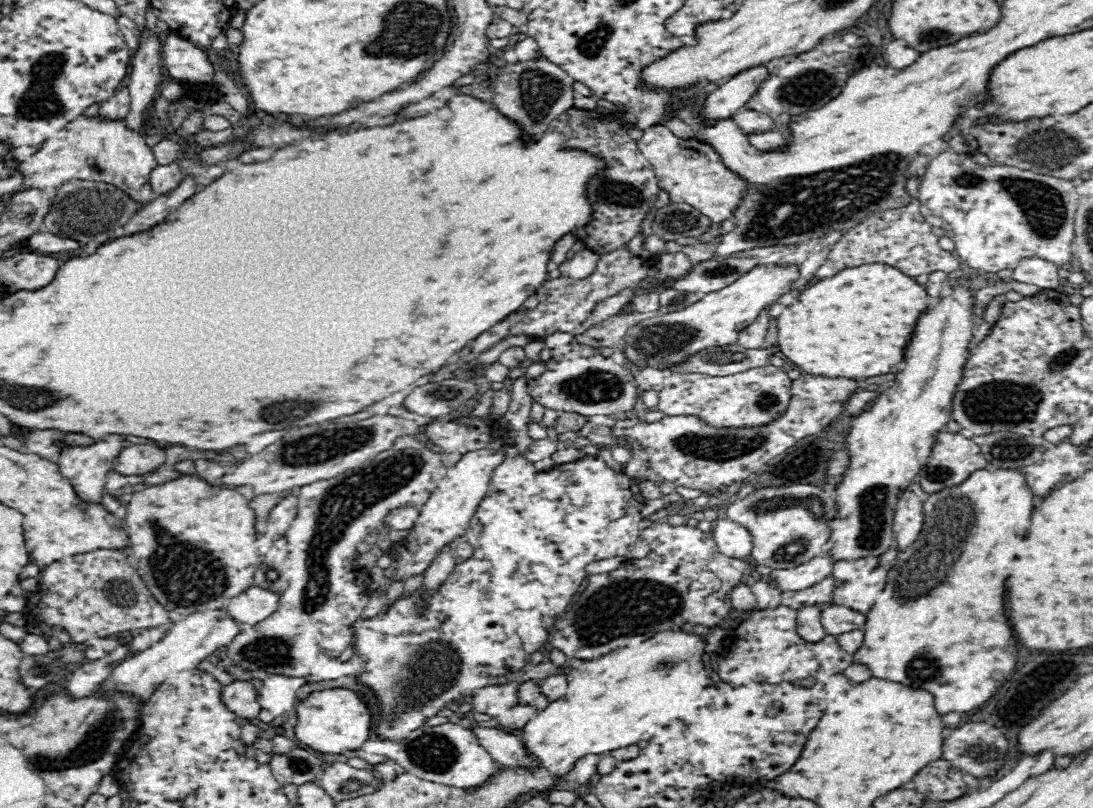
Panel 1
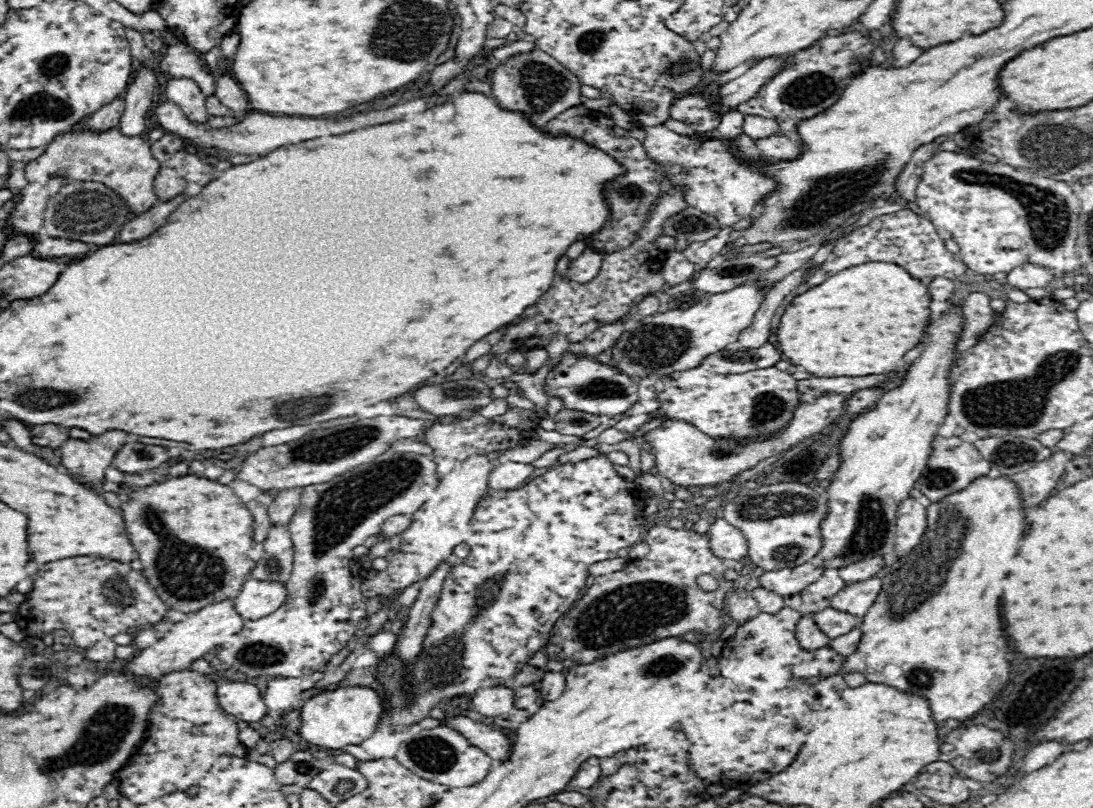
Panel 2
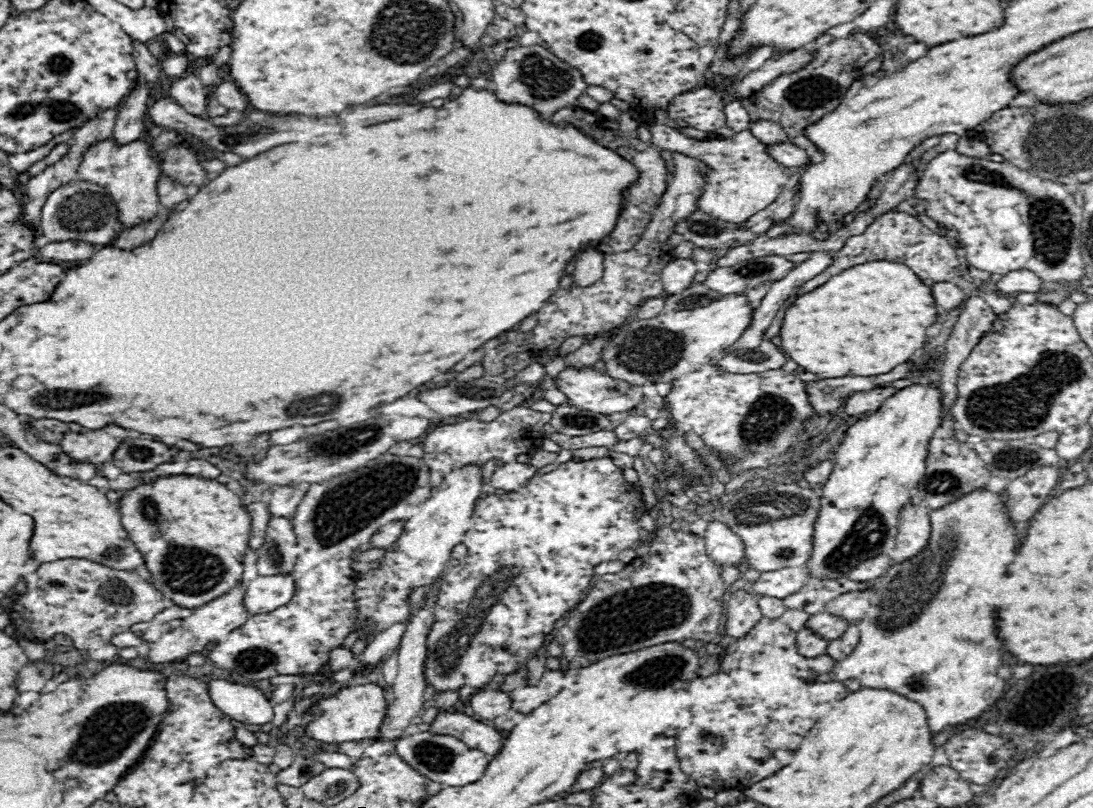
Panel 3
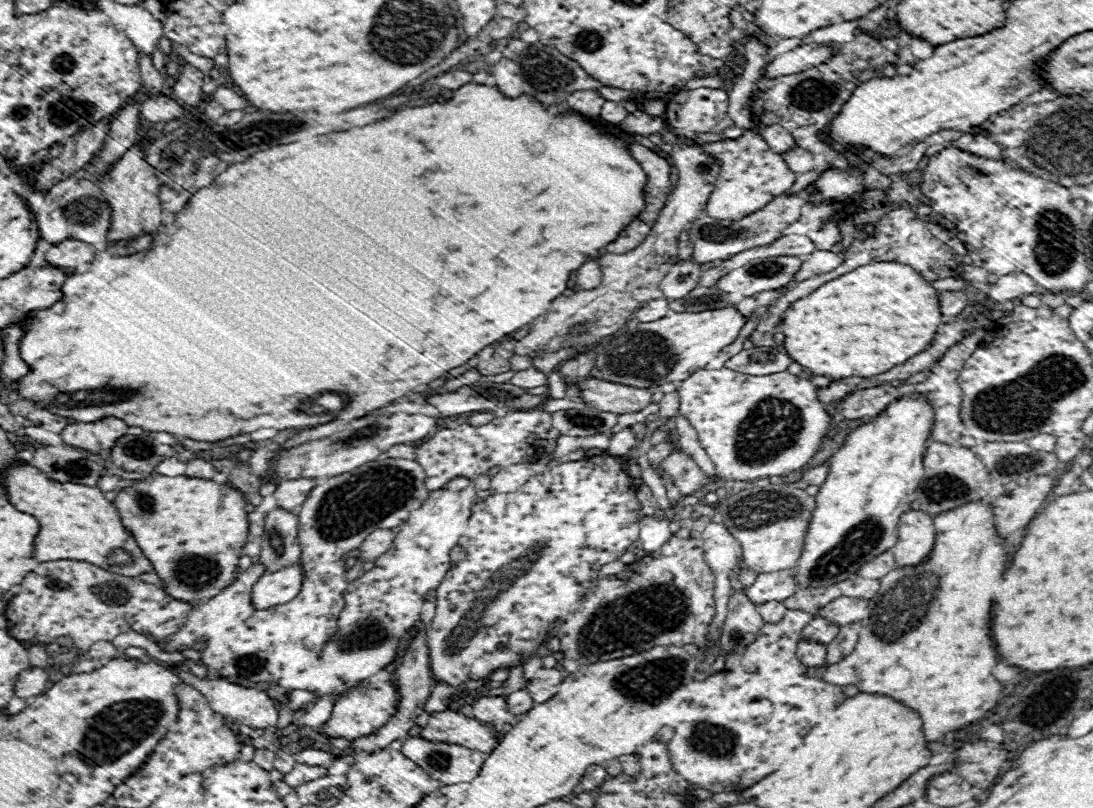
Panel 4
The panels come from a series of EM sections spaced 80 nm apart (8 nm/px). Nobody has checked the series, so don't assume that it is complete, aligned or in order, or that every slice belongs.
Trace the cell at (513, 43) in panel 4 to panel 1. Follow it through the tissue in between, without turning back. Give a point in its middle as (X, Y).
(533, 94)

